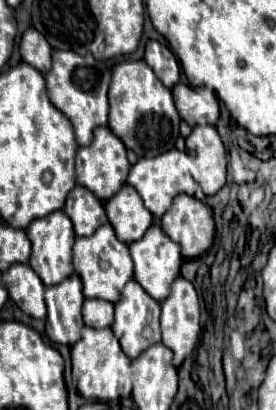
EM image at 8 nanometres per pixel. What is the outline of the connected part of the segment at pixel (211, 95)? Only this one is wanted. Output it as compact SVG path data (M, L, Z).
M178 83L172 89L176 109L180 117L190 125L216 125L220 117L220 105L214 91L206 87L190 87L184 83Z

